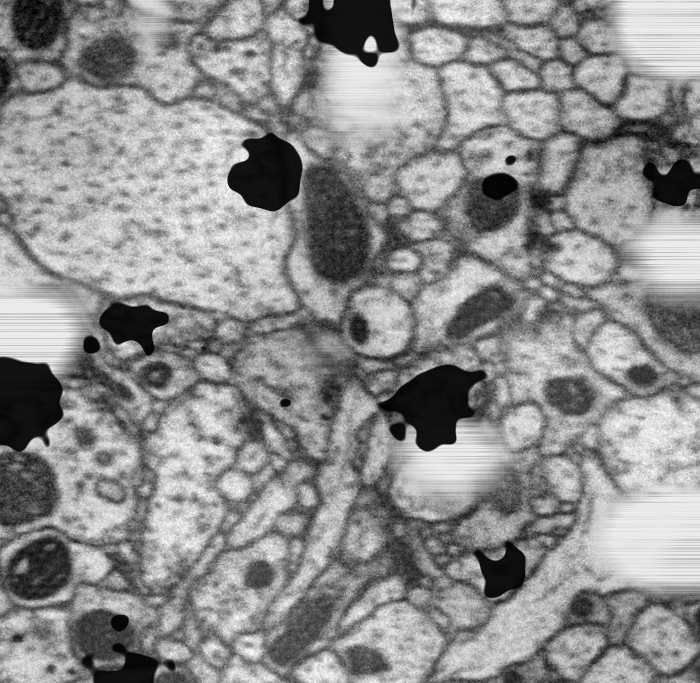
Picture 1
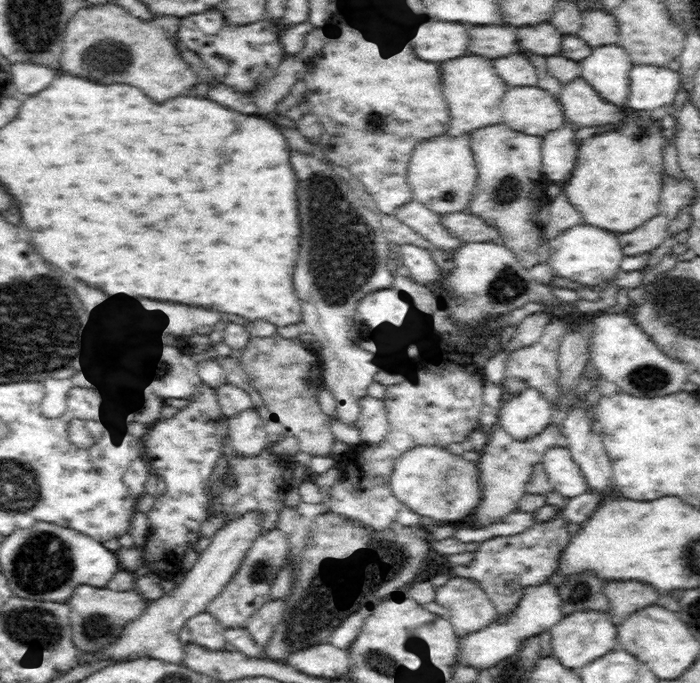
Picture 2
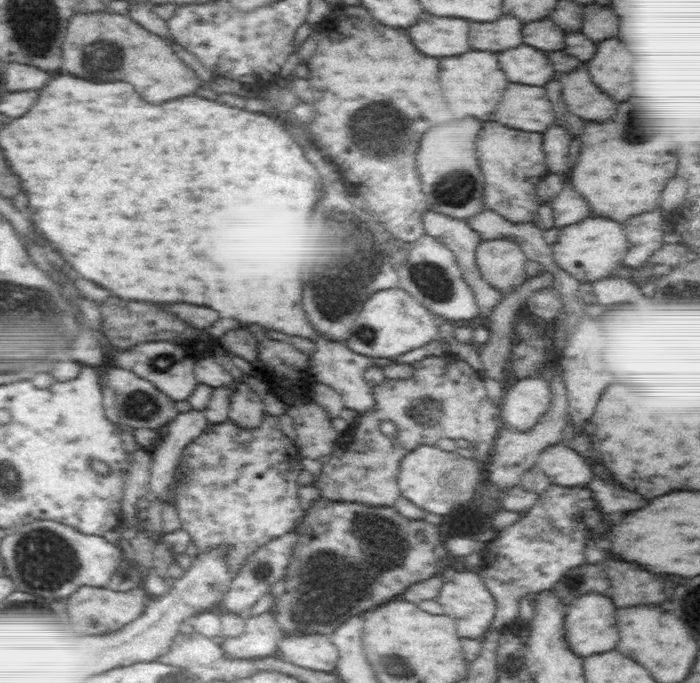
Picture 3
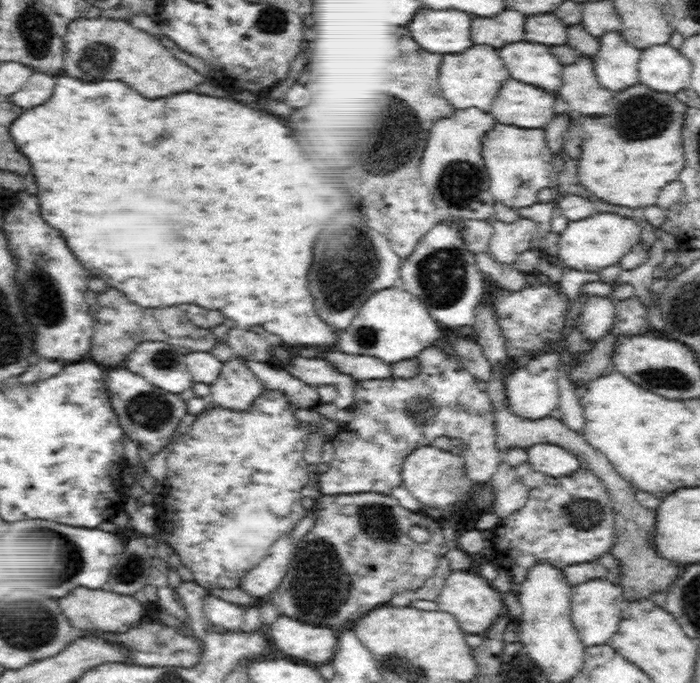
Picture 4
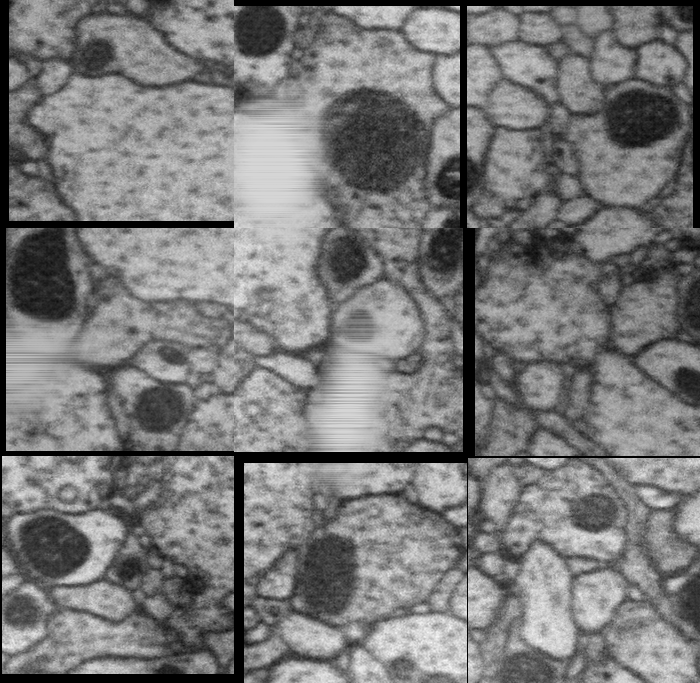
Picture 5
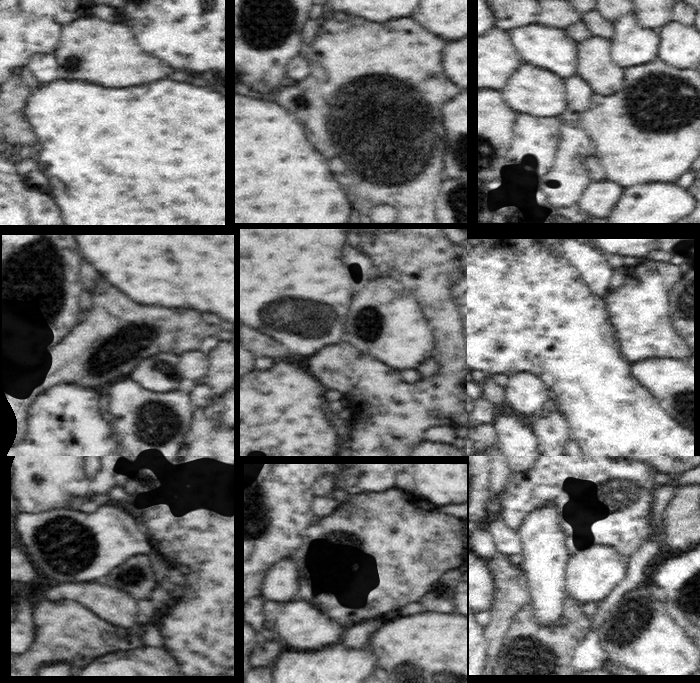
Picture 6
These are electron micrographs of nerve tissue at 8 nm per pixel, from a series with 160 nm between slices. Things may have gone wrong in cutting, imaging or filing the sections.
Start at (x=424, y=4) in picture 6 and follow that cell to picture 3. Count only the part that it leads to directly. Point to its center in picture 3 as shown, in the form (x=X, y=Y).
(x=443, y=38)

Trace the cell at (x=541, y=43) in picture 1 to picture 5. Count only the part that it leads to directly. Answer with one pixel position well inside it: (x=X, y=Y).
(x=533, y=28)

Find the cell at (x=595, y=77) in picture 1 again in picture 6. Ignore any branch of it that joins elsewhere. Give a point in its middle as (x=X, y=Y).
(x=631, y=47)

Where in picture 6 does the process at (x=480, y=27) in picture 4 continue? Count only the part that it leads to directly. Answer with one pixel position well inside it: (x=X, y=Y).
(x=511, y=10)

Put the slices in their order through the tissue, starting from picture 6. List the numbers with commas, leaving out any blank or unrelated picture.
6, 5, 4, 3, 2, 1

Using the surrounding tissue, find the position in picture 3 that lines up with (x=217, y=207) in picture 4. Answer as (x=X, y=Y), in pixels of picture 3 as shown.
(x=217, y=207)

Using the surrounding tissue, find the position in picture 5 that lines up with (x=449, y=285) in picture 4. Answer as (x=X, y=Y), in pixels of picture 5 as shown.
(x=445, y=281)

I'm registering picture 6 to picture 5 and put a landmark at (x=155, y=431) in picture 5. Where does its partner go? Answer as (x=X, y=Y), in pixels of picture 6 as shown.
(x=152, y=442)

